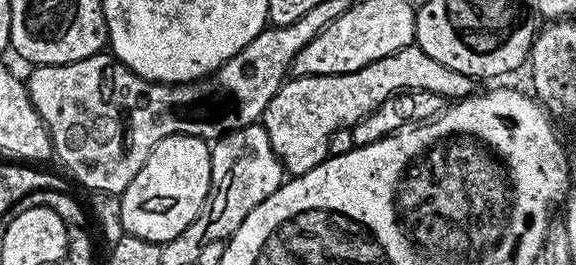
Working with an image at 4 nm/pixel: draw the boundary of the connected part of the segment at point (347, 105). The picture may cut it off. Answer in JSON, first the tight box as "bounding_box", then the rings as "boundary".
{"bounding_box":[260,46,475,177],"boundary":[[[411,46],[348,74],[287,79],[272,102],[268,102],[260,123],[283,169],[291,177],[302,176],[330,156],[330,139],[336,130],[353,128],[356,122],[372,114],[384,98],[419,88],[440,94],[443,98],[465,98],[475,91],[474,84],[471,77],[436,62],[436,58],[428,58],[422,48]]]}

